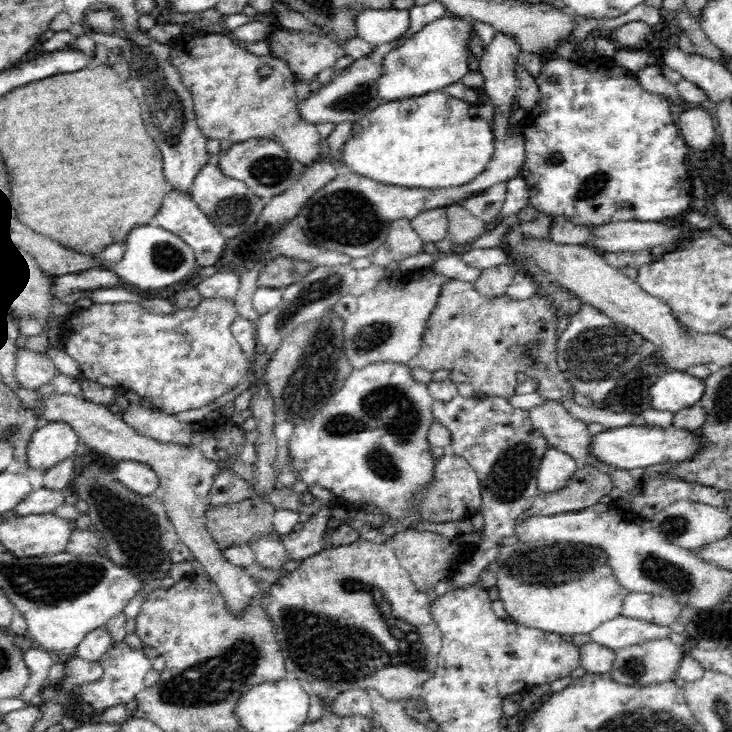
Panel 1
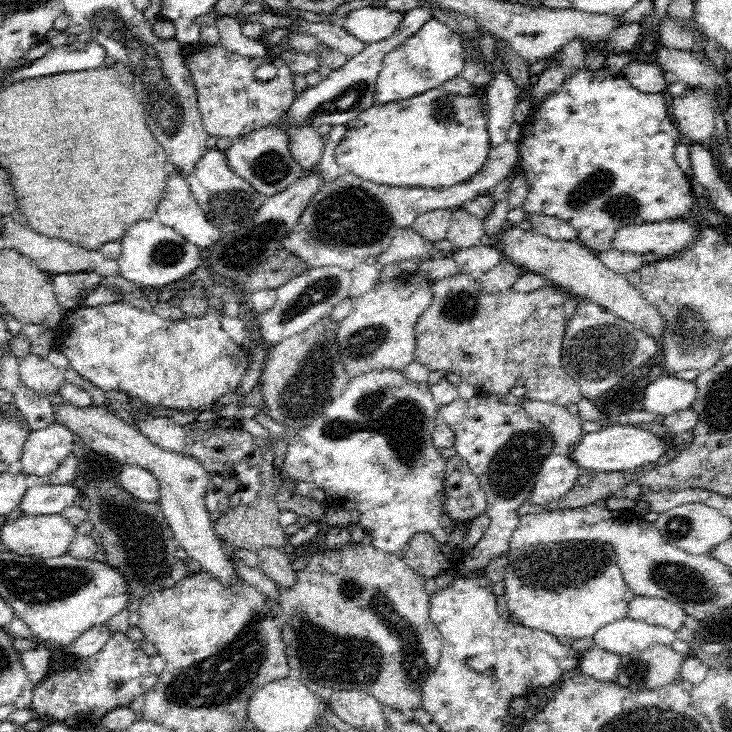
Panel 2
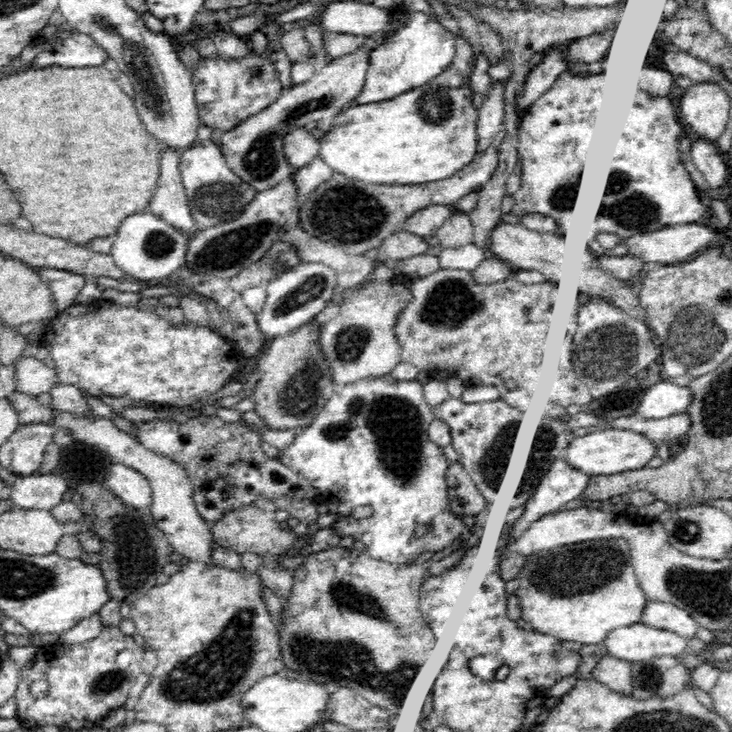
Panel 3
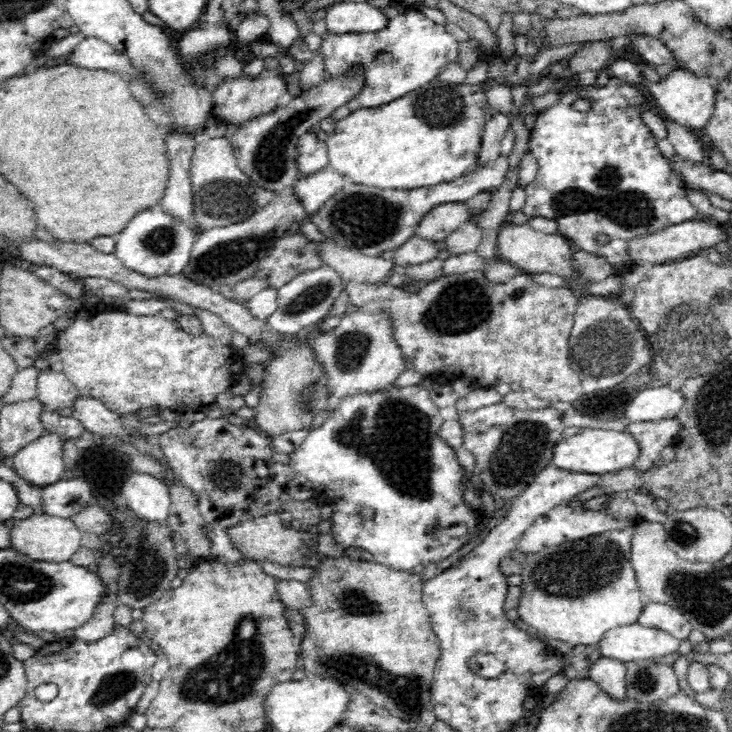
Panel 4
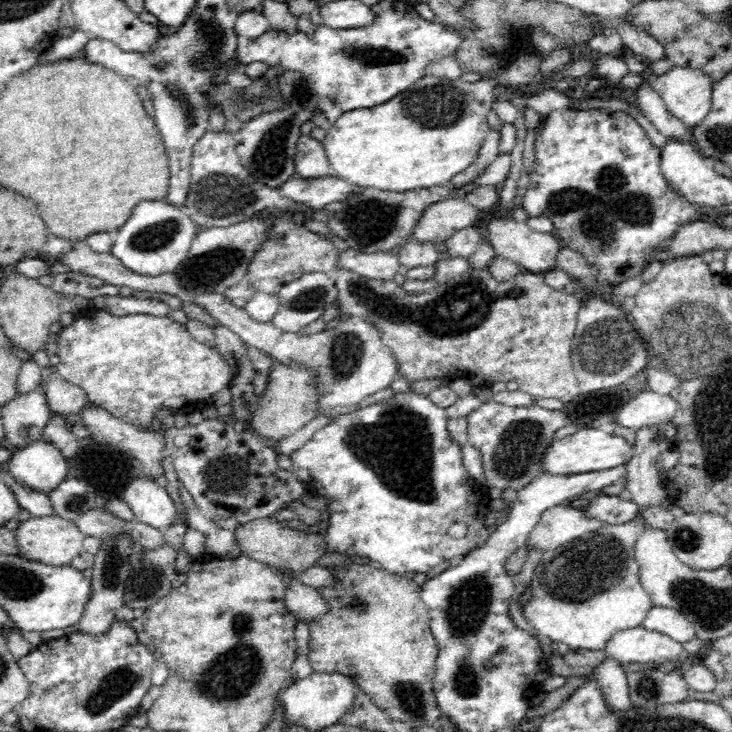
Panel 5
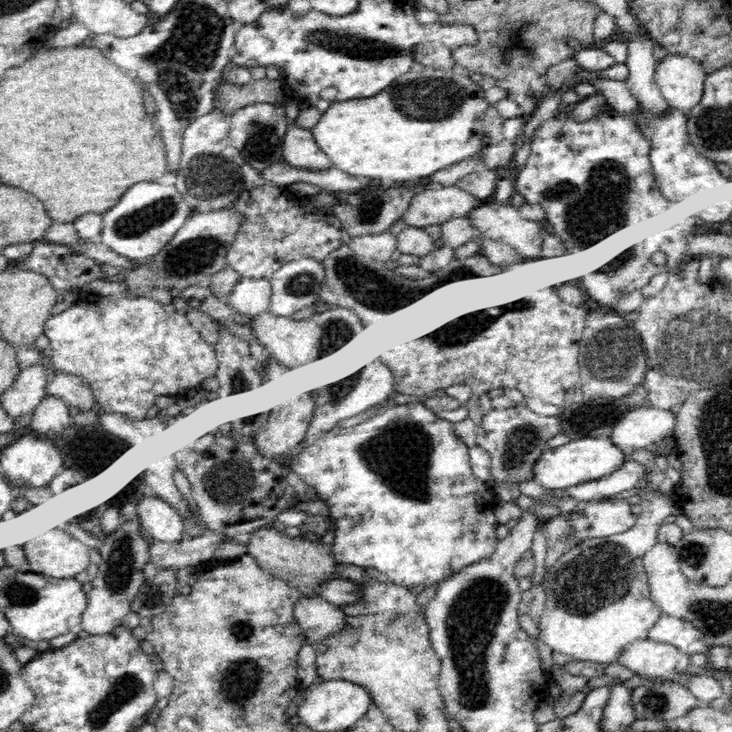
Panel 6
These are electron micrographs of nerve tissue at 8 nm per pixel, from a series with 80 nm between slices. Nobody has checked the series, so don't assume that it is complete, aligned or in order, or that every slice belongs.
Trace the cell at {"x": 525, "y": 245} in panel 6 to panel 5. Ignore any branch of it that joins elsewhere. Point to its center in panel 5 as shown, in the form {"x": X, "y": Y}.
{"x": 536, "y": 252}

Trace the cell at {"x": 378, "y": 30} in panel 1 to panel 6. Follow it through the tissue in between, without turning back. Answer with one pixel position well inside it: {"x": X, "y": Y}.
{"x": 333, "y": 2}

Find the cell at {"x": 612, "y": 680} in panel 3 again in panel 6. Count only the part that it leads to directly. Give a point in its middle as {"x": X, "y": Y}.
{"x": 620, "y": 714}

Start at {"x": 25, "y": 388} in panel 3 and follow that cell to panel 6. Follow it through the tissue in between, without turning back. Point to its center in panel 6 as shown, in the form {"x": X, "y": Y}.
{"x": 74, "y": 391}

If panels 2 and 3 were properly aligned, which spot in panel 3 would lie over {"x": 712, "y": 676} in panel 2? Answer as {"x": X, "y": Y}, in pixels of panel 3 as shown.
{"x": 721, "y": 679}

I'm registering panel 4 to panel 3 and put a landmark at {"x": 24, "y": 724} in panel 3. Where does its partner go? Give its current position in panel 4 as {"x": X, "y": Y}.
{"x": 31, "y": 726}

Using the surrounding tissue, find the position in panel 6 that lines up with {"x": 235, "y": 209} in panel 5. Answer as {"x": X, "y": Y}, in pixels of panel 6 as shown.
{"x": 227, "y": 193}

